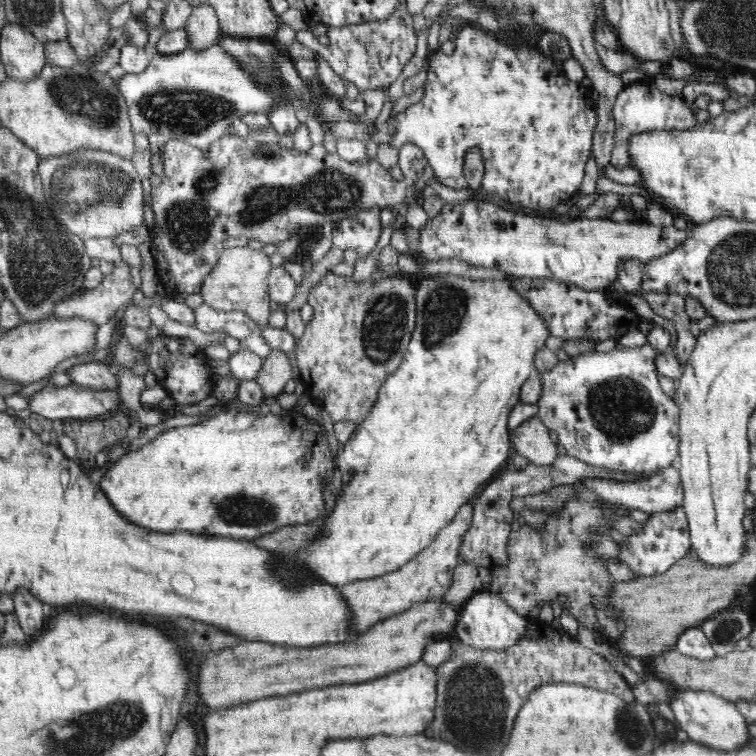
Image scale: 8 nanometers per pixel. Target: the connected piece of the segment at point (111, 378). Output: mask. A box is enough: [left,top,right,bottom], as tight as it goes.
[70,362,117,390]

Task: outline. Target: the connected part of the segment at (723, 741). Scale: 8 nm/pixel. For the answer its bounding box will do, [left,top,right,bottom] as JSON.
[669,689,749,751]

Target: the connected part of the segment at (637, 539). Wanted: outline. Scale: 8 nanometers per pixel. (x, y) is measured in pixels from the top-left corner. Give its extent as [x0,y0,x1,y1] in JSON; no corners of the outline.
[616,508,691,577]

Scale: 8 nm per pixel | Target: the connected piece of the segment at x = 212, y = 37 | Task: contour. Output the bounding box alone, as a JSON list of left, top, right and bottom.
[186,4,222,50]

